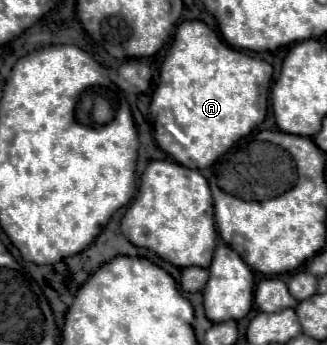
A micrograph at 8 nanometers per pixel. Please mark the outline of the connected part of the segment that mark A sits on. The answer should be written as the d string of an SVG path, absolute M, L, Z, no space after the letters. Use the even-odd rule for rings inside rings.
M183 21L177 27L171 49L161 65L161 87L157 85L151 98L149 114L157 145L183 167L205 169L213 165L229 147L233 147L233 143L237 143L237 139L243 139L263 123L271 75L273 67L267 61L247 57L225 45L203 21Z

